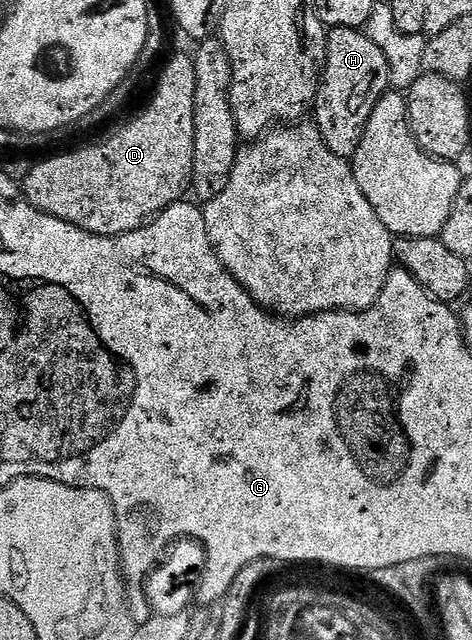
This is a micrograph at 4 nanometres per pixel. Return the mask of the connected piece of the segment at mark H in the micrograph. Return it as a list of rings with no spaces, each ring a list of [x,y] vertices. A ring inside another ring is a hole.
[[[335,27],[327,34],[326,37],[326,70],[322,72],[322,86],[318,89],[318,97],[316,100],[316,106],[313,108],[312,115],[316,120],[316,126],[318,132],[324,137],[324,141],[328,145],[328,149],[332,149],[332,153],[336,153],[336,157],[350,161],[353,160],[356,149],[360,145],[360,141],[363,139],[362,134],[366,128],[366,122],[368,117],[372,117],[372,109],[376,109],[376,105],[380,101],[380,97],[386,94],[388,88],[391,86],[389,75],[389,63],[385,59],[384,53],[379,49],[376,44],[373,43],[367,36],[365,30],[355,29],[353,27]]]

